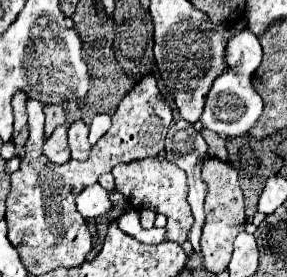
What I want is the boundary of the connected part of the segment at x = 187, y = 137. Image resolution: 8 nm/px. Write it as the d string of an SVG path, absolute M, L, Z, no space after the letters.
M179 120L171 126L165 142L165 158L167 162L179 166L187 174L187 186L189 186L189 206L193 210L193 226L189 230L189 242L195 252L201 252L199 236L205 222L203 212L203 198L205 198L205 184L201 182L201 160L207 154L207 144L203 136L193 128L193 124Z

